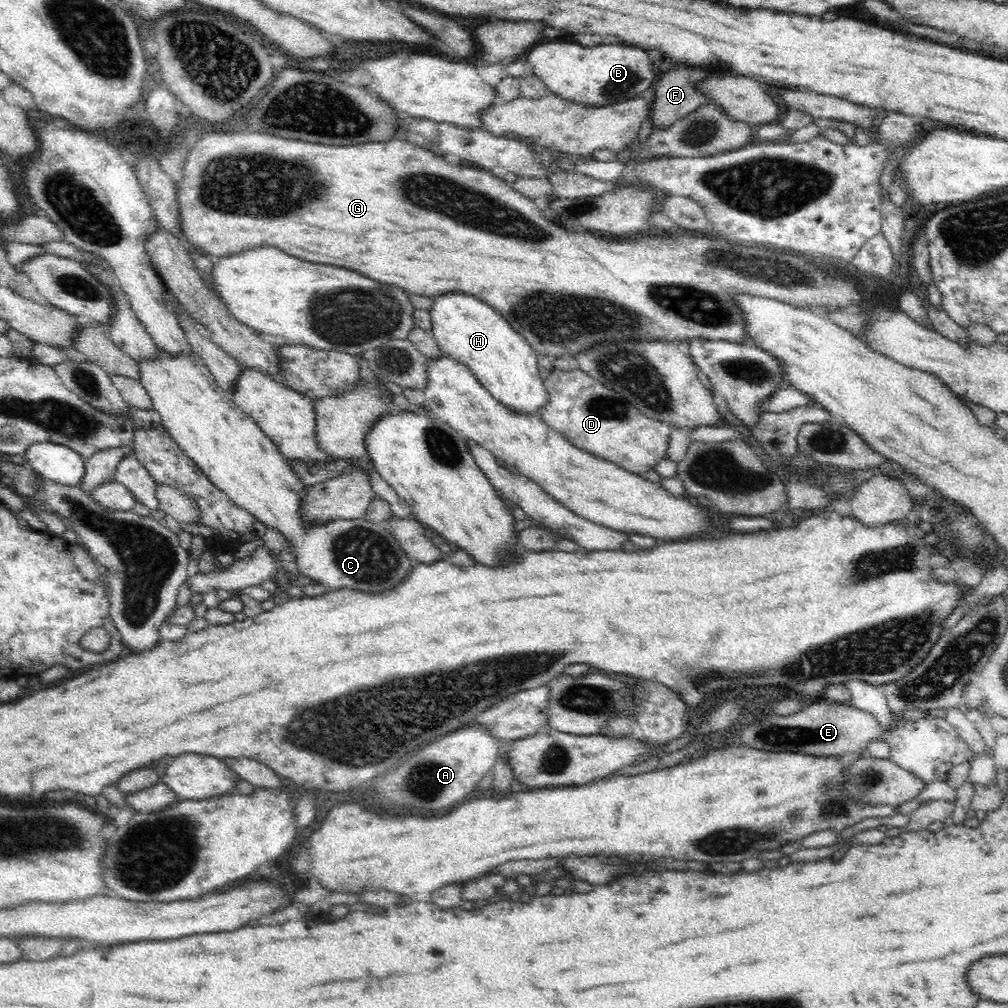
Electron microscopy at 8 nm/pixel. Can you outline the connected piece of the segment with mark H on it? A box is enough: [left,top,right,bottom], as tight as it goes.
[429,292,550,413]

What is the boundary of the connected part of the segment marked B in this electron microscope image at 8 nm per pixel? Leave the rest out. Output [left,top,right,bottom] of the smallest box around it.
[527,42,654,106]

